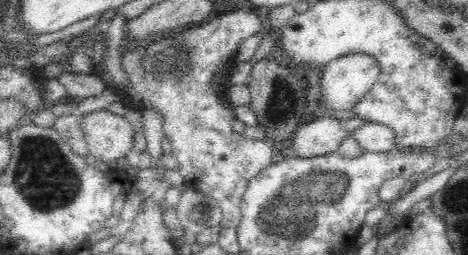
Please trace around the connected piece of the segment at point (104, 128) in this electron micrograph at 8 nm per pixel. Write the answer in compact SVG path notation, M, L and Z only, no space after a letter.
M101 110L82 117L82 133L87 143L88 154L98 159L100 166L110 166L119 157L124 157L134 142L133 127L124 116L116 115L108 110Z

